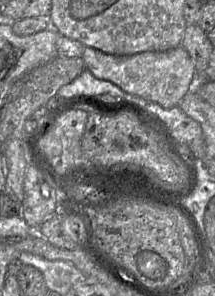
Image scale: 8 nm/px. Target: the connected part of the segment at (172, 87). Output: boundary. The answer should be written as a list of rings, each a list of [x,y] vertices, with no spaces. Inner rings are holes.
[[[85,46],[82,59],[85,68],[97,79],[110,81],[124,92],[166,109],[178,106],[180,100],[197,83],[193,60],[182,46],[163,52],[147,51],[128,56],[111,55]]]

